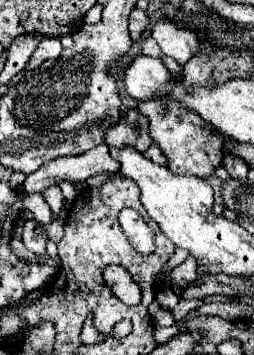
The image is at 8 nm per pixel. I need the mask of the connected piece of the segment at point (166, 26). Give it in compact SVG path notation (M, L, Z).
M160 19L152 25L152 37L160 45L162 53L176 59L180 65L184 65L190 57L194 57L200 47L194 31L170 21Z

